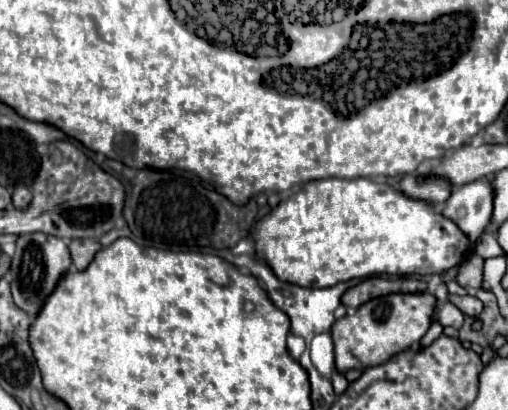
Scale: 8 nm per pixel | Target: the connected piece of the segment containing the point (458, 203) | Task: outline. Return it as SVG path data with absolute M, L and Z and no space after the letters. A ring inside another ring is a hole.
M472 181L460 189L452 189L442 215L458 225L469 236L469 248L476 251L478 239L490 223L492 215L492 187L490 181Z

